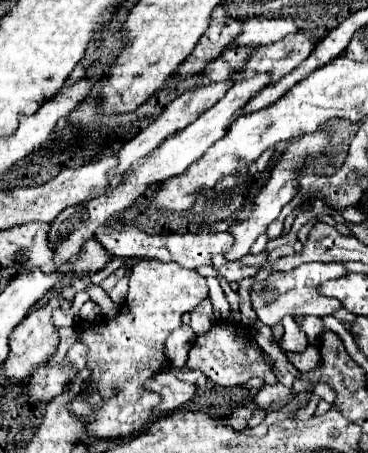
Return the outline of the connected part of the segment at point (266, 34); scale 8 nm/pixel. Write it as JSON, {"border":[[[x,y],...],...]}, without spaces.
{"border":[[[250,18],[244,22],[244,28],[238,36],[240,46],[262,46],[276,42],[284,34],[300,30],[294,26],[294,20],[290,18]]]}

